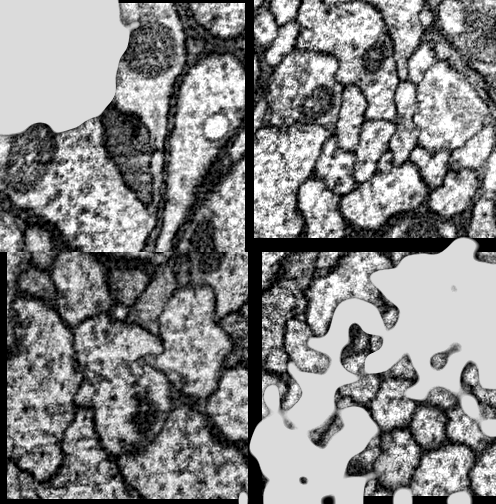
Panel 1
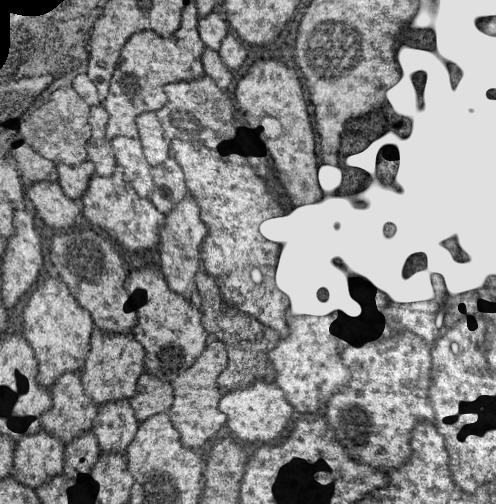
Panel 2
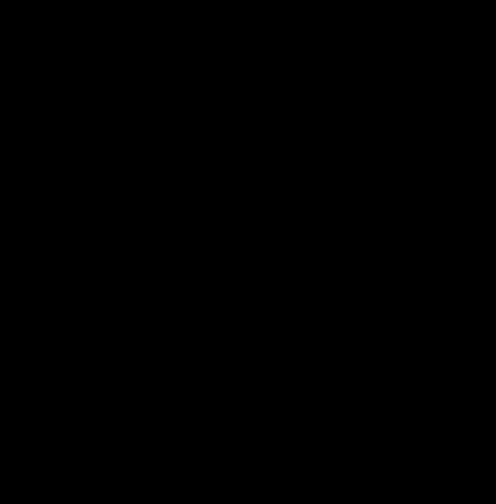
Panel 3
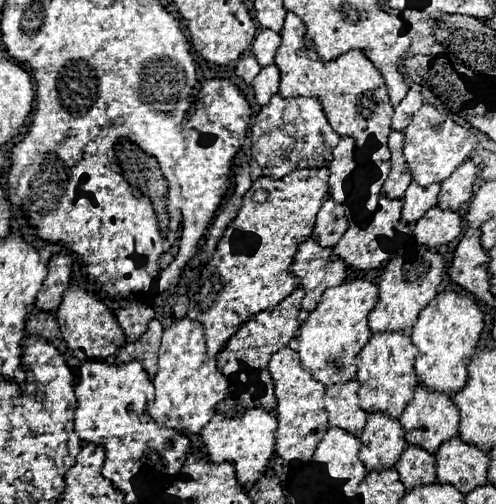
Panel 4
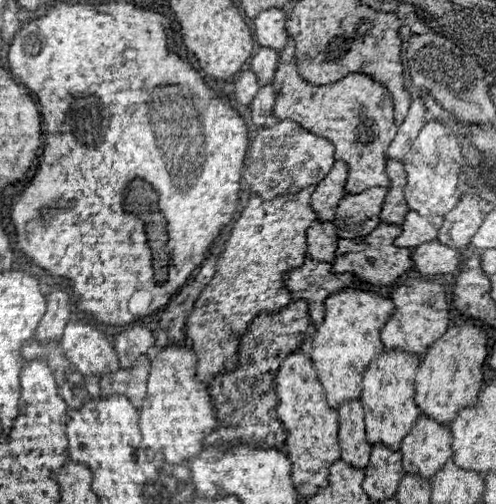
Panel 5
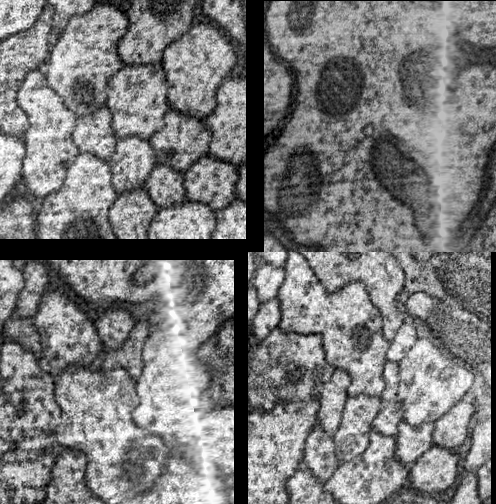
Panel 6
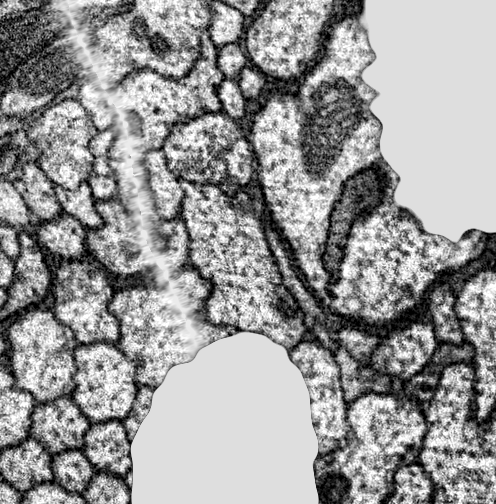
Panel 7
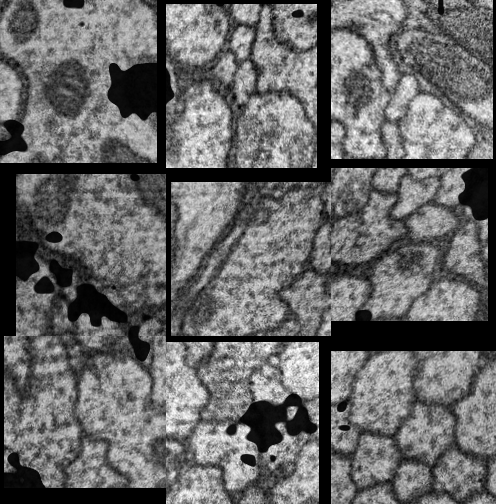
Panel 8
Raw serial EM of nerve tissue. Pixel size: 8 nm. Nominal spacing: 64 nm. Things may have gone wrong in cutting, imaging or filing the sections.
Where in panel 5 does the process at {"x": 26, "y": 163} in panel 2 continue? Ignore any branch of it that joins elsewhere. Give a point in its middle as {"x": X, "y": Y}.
{"x": 462, "y": 224}

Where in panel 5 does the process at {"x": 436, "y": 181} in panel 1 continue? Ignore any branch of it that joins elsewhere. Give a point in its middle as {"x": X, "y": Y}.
{"x": 420, "y": 231}

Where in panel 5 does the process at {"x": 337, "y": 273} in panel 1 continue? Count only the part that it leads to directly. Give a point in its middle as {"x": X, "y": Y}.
{"x": 351, "y": 339}

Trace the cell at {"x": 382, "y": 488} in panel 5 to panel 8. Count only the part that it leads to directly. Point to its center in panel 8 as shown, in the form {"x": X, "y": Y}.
{"x": 376, "y": 460}

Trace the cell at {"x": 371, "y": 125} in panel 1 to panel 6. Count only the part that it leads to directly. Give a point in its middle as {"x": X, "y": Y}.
{"x": 351, "y": 442}

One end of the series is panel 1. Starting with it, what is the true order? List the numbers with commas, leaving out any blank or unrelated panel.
1, 2, 6, 4, 8, 7, 5

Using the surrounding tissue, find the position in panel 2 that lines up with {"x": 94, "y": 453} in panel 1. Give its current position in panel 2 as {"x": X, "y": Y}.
{"x": 418, "y": 458}

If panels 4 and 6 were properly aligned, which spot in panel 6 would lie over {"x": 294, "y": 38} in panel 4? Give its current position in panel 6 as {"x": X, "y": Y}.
{"x": 296, "y": 279}

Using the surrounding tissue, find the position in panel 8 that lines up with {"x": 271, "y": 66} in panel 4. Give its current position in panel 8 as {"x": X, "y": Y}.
{"x": 248, "y": 55}

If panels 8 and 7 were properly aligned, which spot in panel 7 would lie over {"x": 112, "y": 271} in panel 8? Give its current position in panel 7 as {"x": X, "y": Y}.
{"x": 401, "y": 276}

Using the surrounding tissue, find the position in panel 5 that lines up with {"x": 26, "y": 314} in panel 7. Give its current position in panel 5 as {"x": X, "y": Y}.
{"x": 476, "y": 320}

